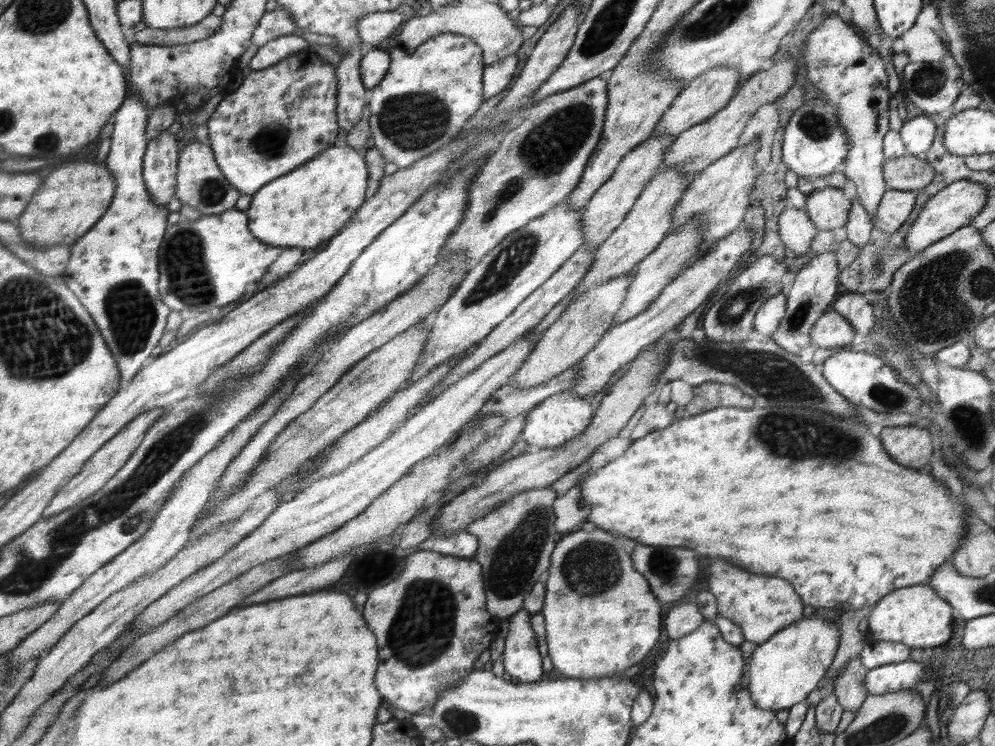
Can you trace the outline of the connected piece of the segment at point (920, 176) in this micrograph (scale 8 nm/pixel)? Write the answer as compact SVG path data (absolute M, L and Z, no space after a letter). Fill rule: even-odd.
M904 154L884 163L883 177L889 188L917 192L931 184L935 169L924 156Z

